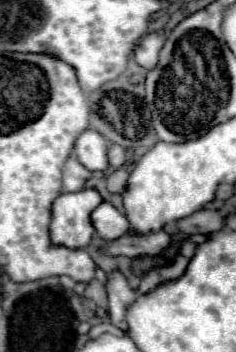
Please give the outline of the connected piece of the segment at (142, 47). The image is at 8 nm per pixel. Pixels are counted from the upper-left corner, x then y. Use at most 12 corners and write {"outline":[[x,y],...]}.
{"outline":[[164,32],[144,36],[134,60],[154,70],[158,52],[164,46]]}

